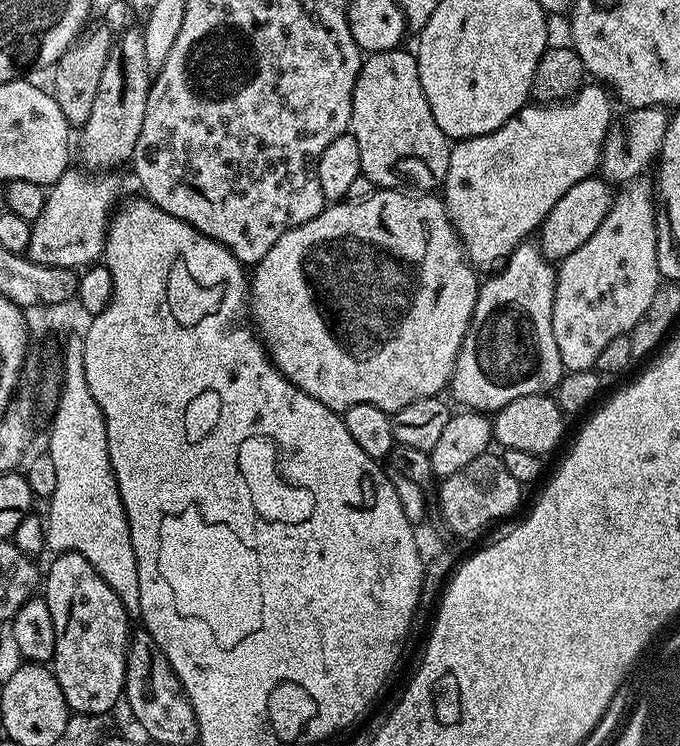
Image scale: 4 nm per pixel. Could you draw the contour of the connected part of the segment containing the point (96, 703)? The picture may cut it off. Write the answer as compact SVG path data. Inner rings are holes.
M62 552L51 557L52 565L49 566L48 572L42 576L42 599L46 602L46 606L50 606L50 618L54 618L54 654L50 661L50 667L56 674L58 686L62 686L62 694L66 698L69 709L73 713L81 712L85 718L93 716L104 716L108 714L114 704L118 702L118 698L124 694L124 679L126 678L126 658L128 657L128 638L130 635L130 627L128 628L128 620L130 614L122 606L122 602L118 598L118 594L114 594L114 590L110 590L110 586L98 574L98 570L94 570L94 566L90 566L90 562L86 562L86 558L82 558L82 554L77 552Z

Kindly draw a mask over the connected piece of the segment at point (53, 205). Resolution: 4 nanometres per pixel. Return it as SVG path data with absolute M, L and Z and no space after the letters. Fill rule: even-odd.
M80 166L69 167L56 184L47 189L42 214L31 221L27 259L47 268L84 270L105 255L104 239L110 236L112 207L120 196L116 174L97 174Z

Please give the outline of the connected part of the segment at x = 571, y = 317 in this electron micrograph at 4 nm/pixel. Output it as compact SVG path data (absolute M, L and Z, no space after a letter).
M637 178L621 187L615 193L602 226L574 250L556 268L556 289L552 329L554 342L558 342L558 354L565 369L570 372L586 372L596 367L598 354L613 338L627 336L642 314L650 307L654 296L661 288L662 277L658 270L658 246L656 245L656 198L651 183L643 184Z

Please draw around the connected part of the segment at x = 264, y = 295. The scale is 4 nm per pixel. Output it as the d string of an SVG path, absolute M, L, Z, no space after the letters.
M377 190L365 200L329 203L314 218L310 218L310 222L302 222L302 226L286 230L286 234L282 234L282 238L278 238L278 242L266 250L266 258L262 258L251 269L250 316L256 319L255 331L264 341L272 365L289 382L298 386L298 390L310 394L310 398L322 402L322 406L341 414L350 406L359 404L378 406L378 410L395 414L402 410L402 406L410 406L410 402L440 396L443 388L445 391L451 385L458 350L466 338L481 283L481 277L469 262L464 243L450 222L444 201L439 195L413 194L408 190Z

